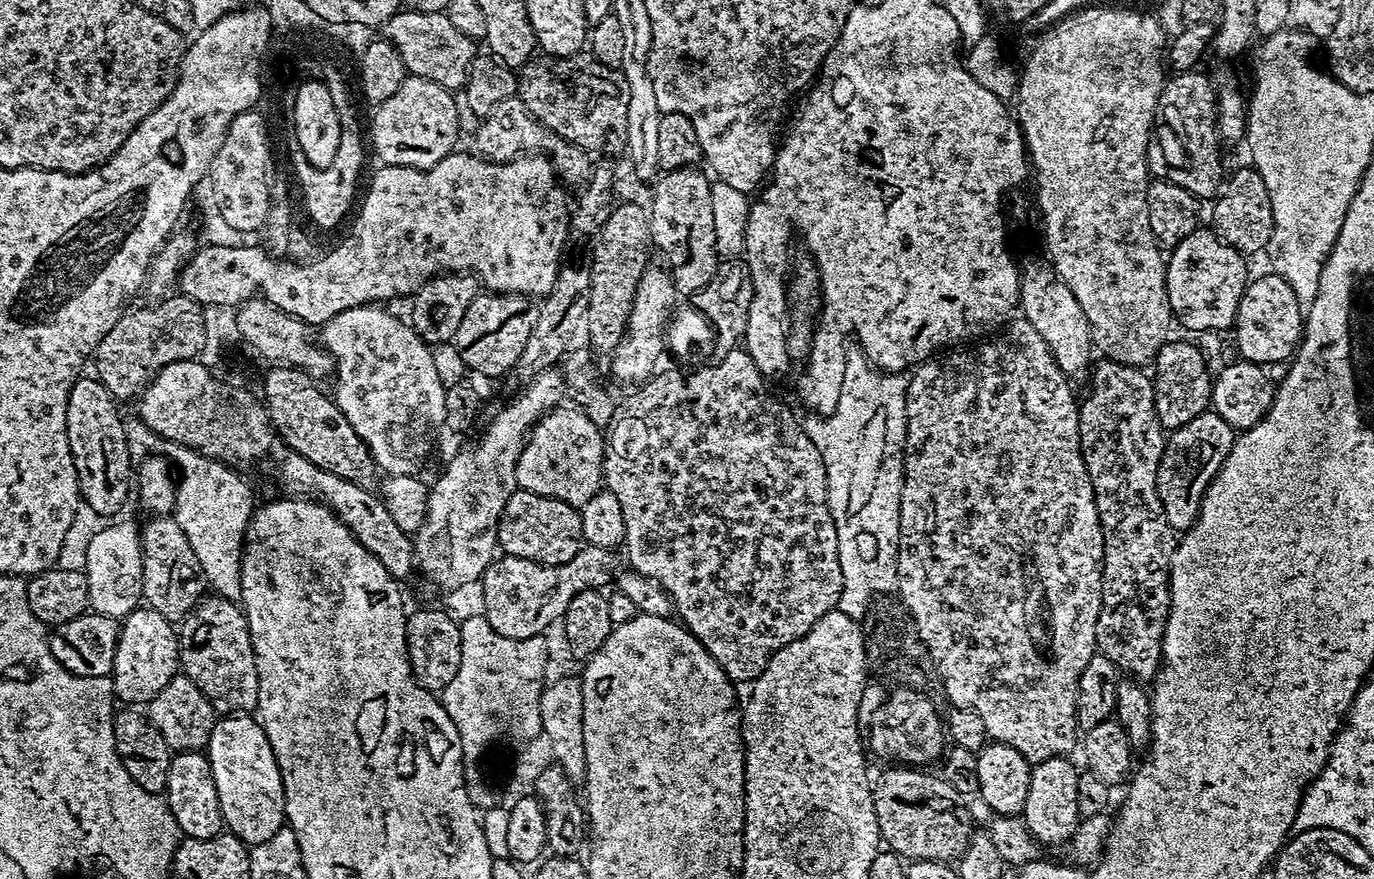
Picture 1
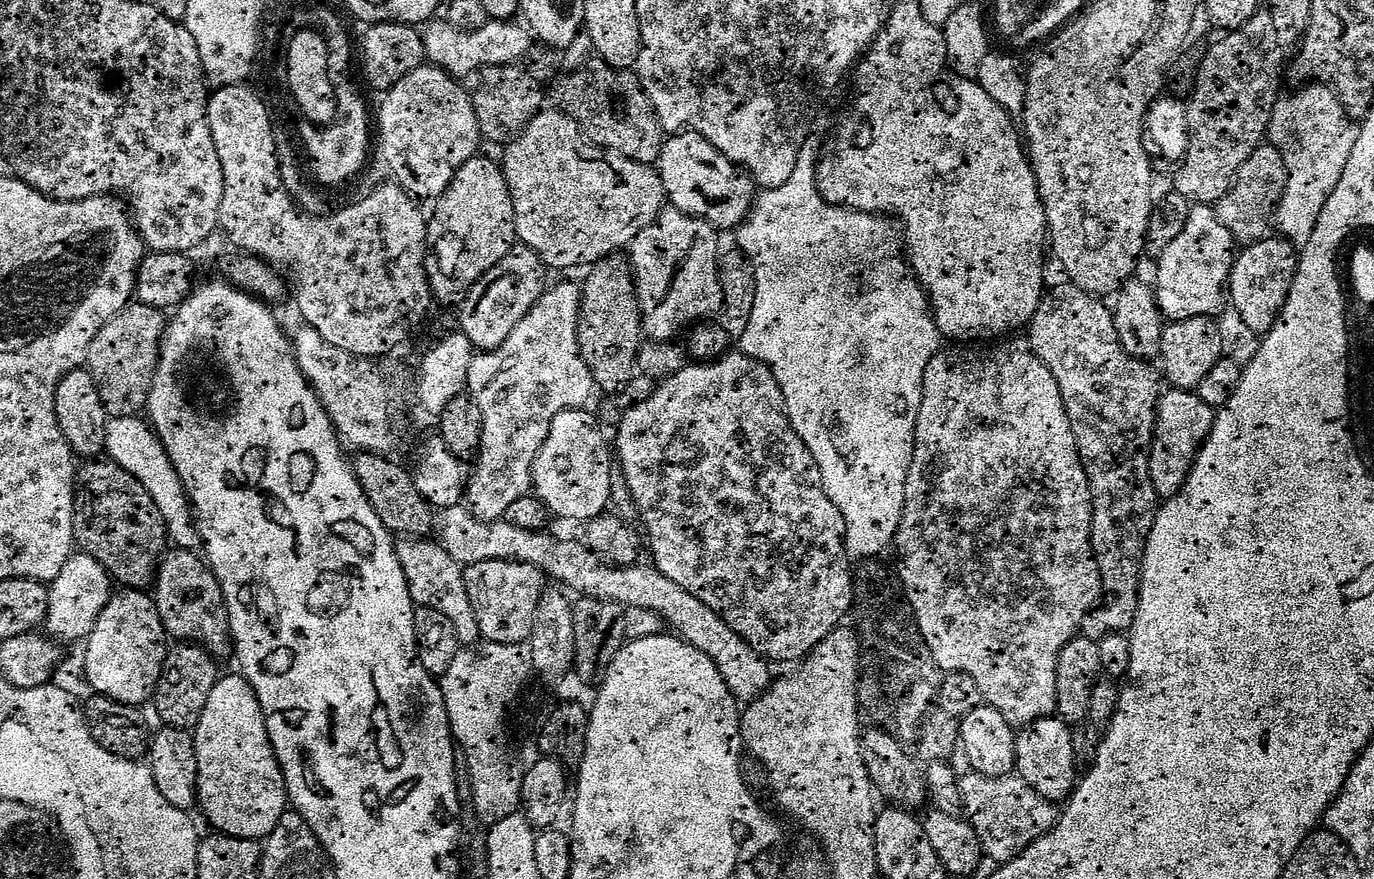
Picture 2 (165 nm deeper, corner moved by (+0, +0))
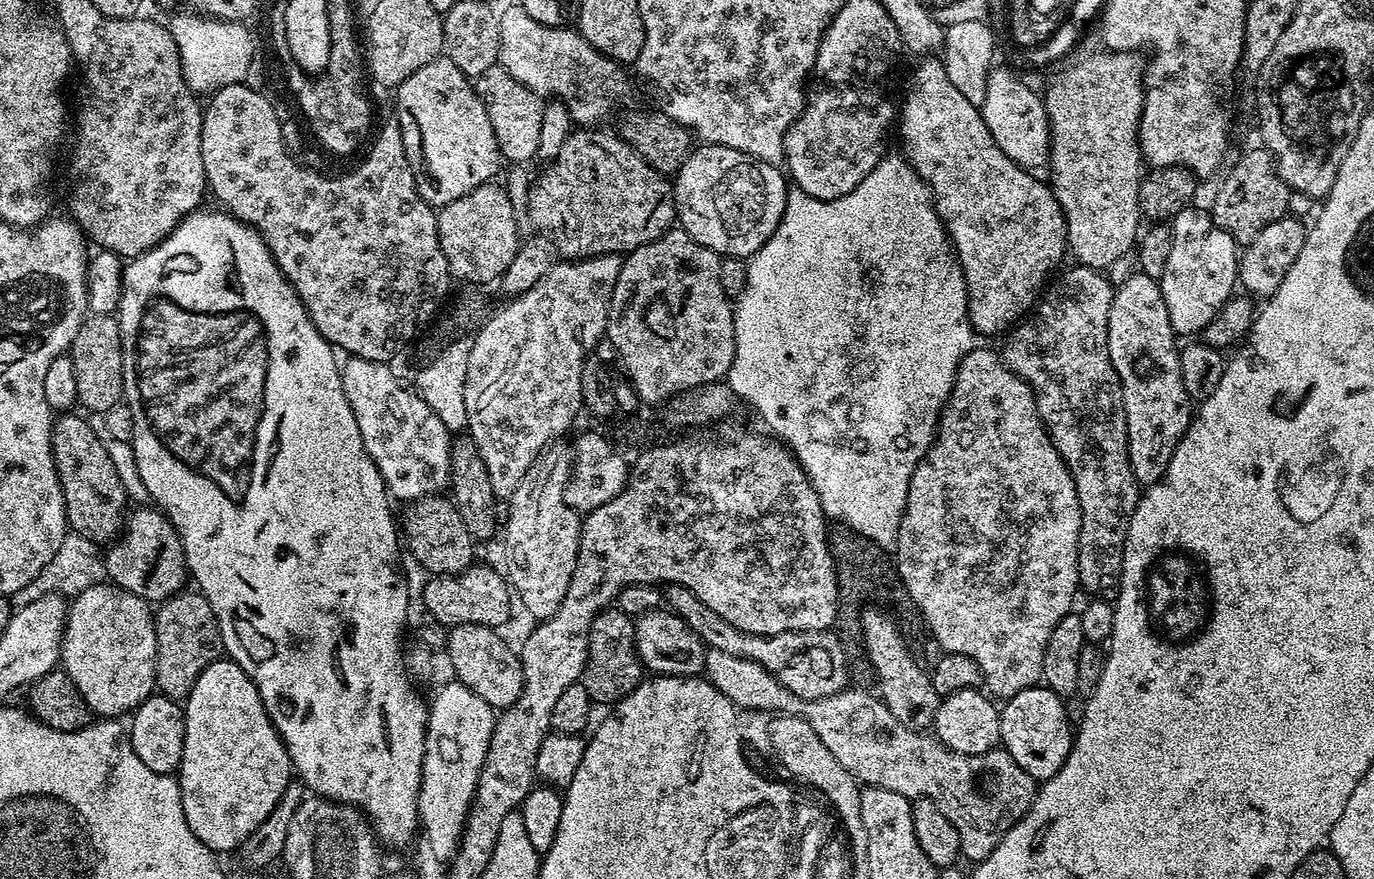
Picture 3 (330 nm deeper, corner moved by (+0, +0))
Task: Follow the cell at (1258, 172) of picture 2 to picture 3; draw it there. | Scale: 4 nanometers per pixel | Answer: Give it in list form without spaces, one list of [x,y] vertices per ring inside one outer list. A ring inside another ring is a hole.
[[[1263,146],[1250,149],[1229,170],[1228,177],[1221,182],[1210,207],[1213,222],[1226,230],[1226,234],[1230,234],[1230,238],[1234,238],[1240,246],[1250,243],[1265,226],[1270,226],[1270,222],[1278,222],[1289,212],[1289,186],[1276,173],[1276,162]]]

